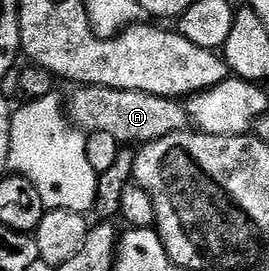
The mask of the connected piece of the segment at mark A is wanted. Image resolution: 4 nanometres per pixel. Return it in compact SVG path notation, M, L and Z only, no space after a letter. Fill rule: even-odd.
M83 85L72 91L72 95L66 99L66 113L73 126L88 133L109 133L122 145L150 143L175 131L185 130L190 121L187 108L179 100L158 97L156 94Z

